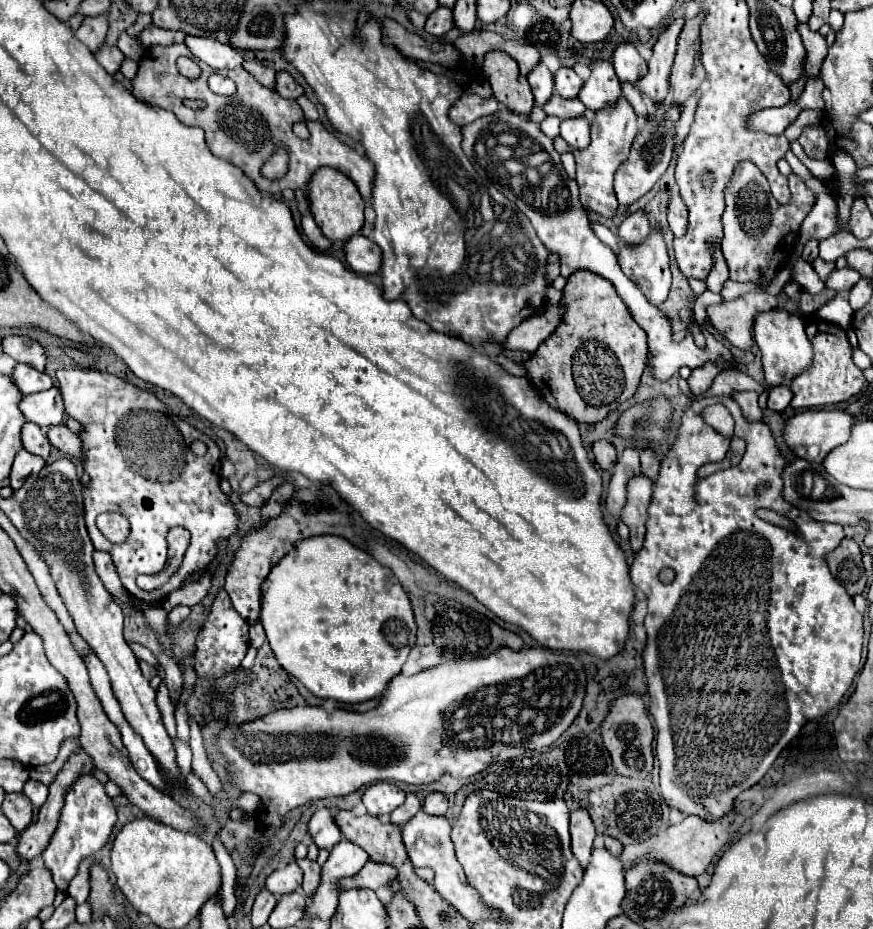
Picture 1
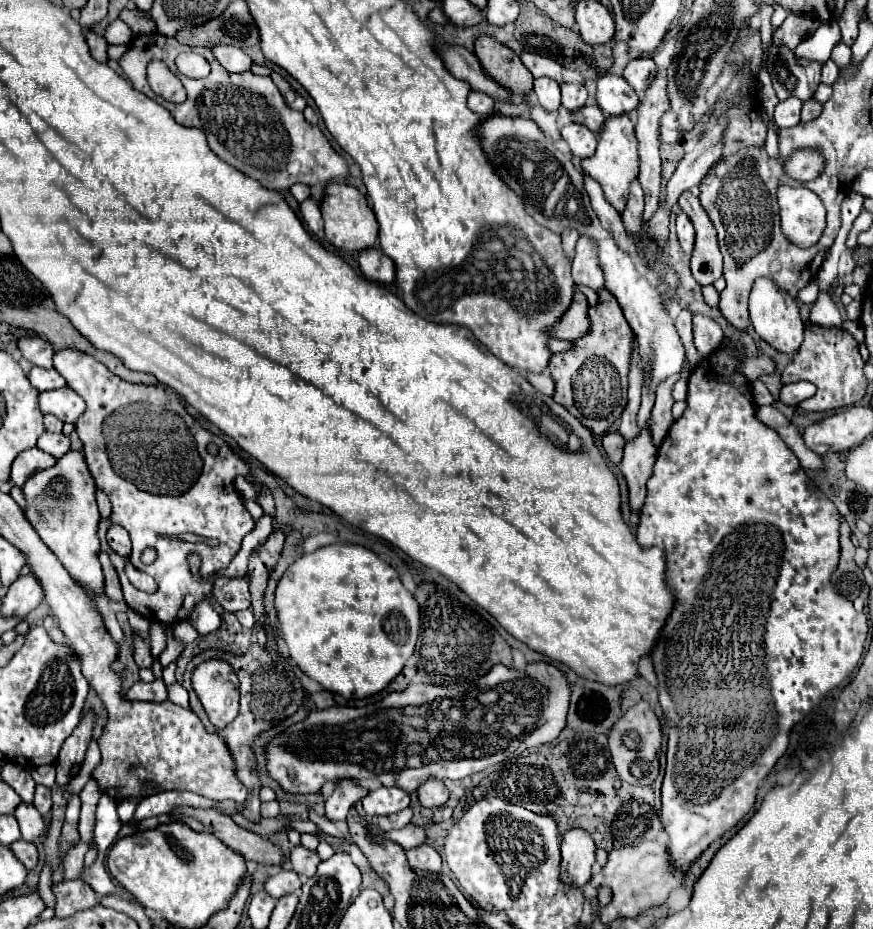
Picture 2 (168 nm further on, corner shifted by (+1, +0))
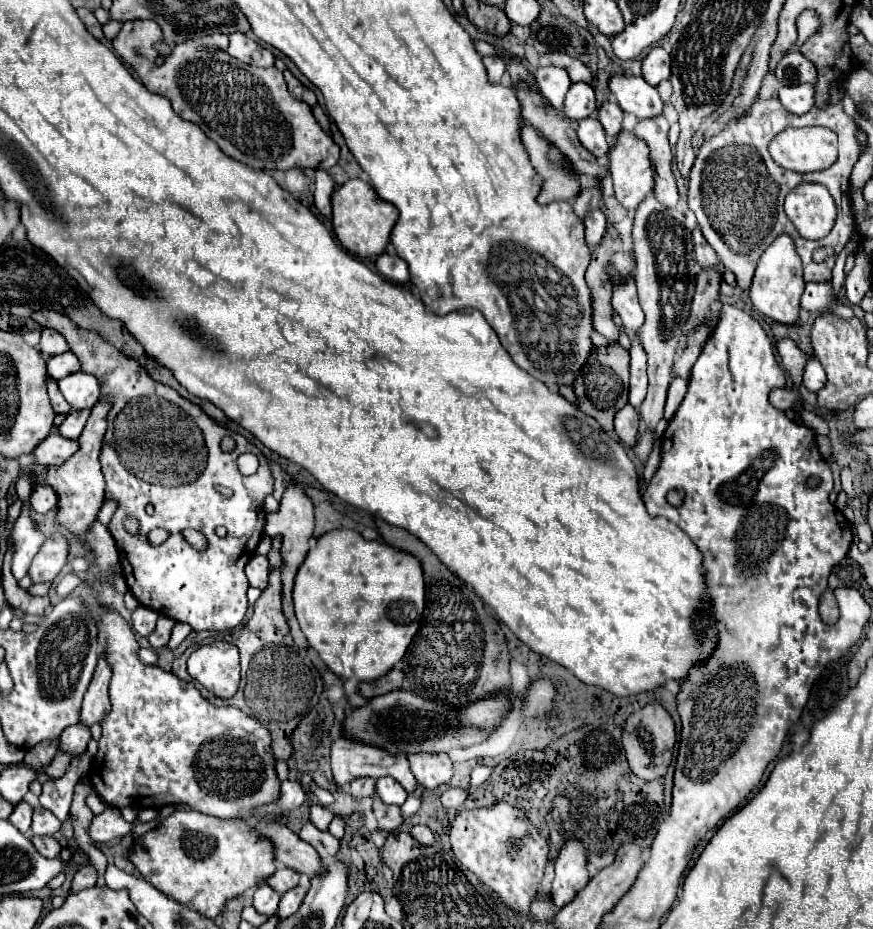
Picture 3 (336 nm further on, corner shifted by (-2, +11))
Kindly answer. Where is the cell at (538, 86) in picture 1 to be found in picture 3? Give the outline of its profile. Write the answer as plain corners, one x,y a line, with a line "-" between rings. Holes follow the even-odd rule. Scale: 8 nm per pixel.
539,67
535,73
537,79
537,87
541,91
541,95
555,107
561,109
563,107
563,99
565,93
571,87
571,79
567,75
567,71
557,69
557,67

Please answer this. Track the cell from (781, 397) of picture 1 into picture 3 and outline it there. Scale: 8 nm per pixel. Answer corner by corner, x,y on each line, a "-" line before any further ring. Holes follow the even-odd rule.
811,359
805,367
805,373
803,373
803,385
809,391
817,393
825,385
825,381
827,381
827,377
825,377
825,371
823,371
821,363
817,363
817,359

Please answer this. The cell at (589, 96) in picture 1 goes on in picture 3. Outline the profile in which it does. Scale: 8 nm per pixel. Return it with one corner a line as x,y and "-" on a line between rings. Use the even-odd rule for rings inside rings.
611,75
609,91
617,99
617,105
639,119
649,119
663,113
663,101
655,87
637,75

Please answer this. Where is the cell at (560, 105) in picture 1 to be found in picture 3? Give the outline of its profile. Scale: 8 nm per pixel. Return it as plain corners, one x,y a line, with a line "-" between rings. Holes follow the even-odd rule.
613,99
605,101
599,109
597,109
597,119
603,125
609,141
621,131
621,121
623,121
623,111
615,105

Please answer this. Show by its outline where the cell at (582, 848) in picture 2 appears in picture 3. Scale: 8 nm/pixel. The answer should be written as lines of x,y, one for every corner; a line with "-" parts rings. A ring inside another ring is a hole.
579,839
565,841
555,861
555,879
551,885
551,899
557,907
567,905
589,881
585,847

